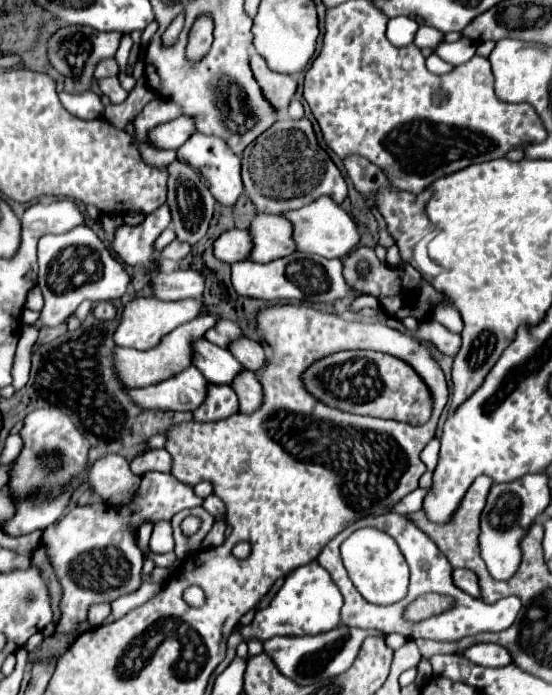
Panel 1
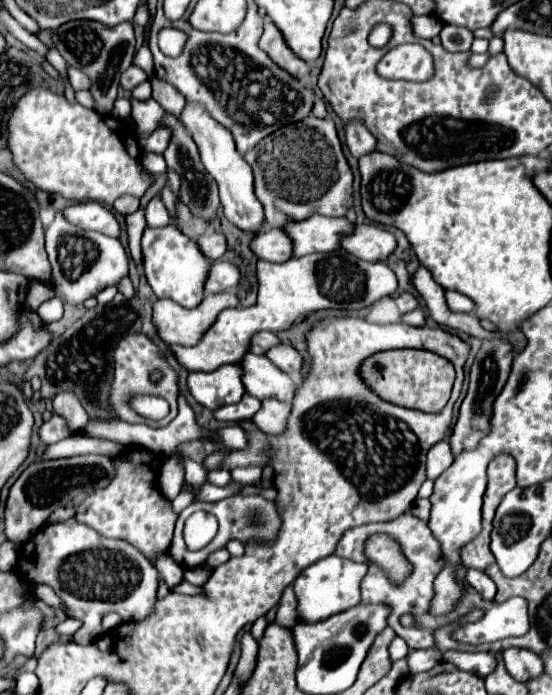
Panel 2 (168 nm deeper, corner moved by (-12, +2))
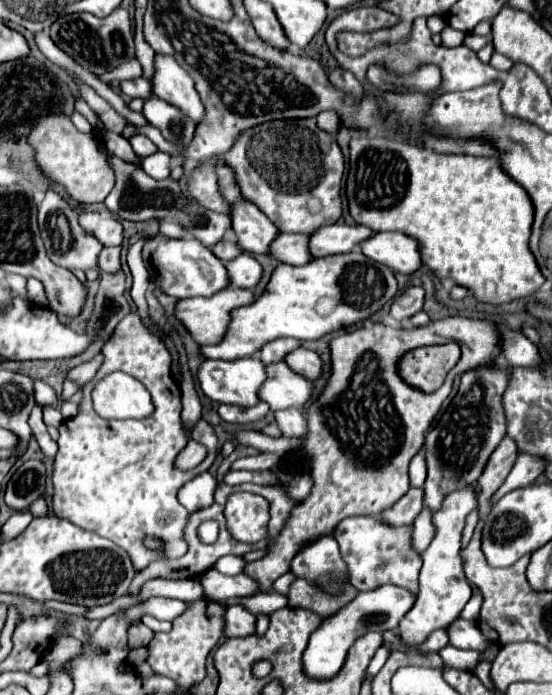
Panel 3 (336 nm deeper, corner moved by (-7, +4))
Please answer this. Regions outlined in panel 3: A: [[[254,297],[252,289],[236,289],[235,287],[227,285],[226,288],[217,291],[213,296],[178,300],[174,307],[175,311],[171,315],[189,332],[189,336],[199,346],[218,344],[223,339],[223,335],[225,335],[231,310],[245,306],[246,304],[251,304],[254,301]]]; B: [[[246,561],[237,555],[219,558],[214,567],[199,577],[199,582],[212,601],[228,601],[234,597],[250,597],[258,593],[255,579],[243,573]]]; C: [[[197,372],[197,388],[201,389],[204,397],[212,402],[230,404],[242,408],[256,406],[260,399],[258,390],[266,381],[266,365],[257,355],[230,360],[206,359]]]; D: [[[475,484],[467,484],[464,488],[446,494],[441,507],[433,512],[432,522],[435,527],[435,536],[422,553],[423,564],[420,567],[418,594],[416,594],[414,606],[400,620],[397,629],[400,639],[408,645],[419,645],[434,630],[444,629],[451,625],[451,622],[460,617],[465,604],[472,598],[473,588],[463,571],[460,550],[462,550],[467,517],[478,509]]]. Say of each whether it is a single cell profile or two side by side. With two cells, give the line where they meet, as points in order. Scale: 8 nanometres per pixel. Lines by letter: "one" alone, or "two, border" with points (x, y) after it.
A: one
B: two, border (213, 567), (229, 575), (242, 573)
C: one
D: one

